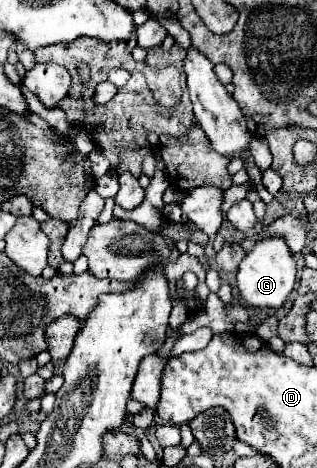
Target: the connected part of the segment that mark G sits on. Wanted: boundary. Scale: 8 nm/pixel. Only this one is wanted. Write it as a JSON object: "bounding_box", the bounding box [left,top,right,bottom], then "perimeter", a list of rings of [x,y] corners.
{"bounding_box":[238,236,296,308],"perimeter":[[[268,236],[254,244],[250,252],[246,252],[242,266],[238,268],[238,290],[240,298],[254,308],[280,308],[288,294],[294,288],[296,278],[296,260],[282,236]]]}

